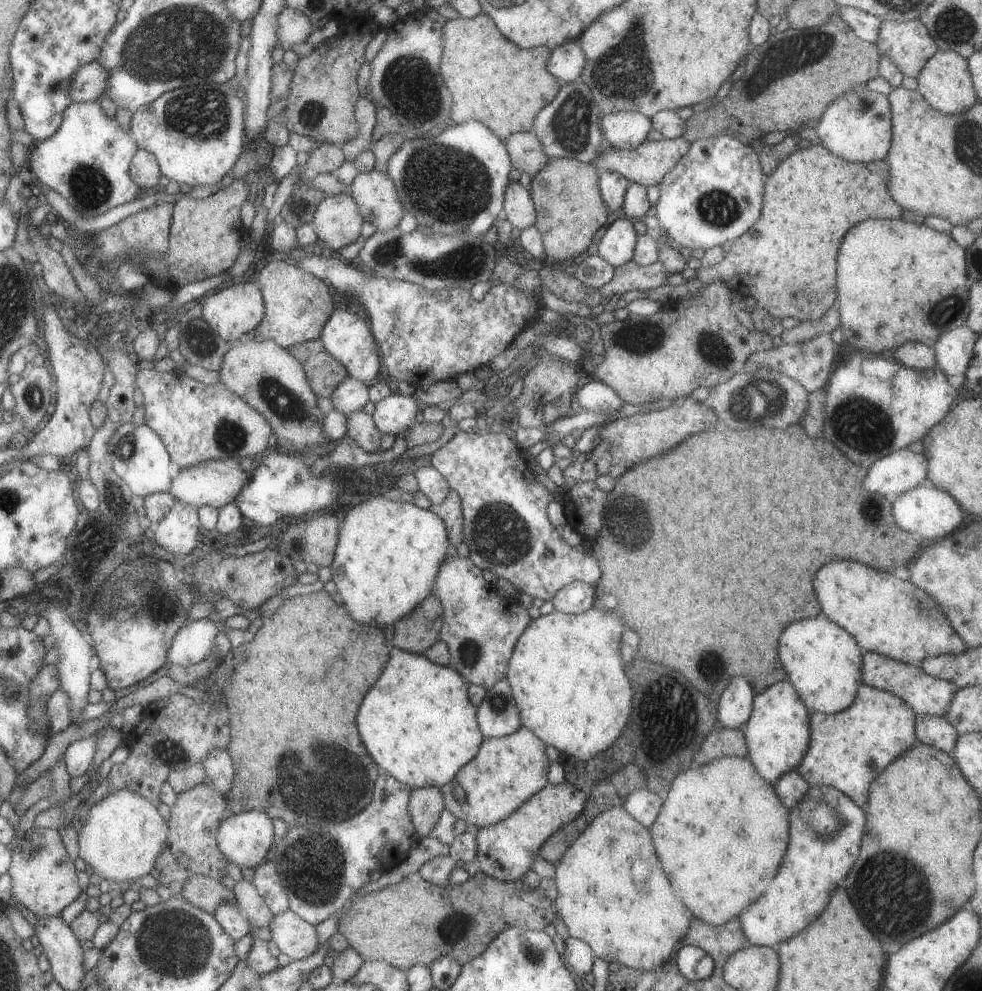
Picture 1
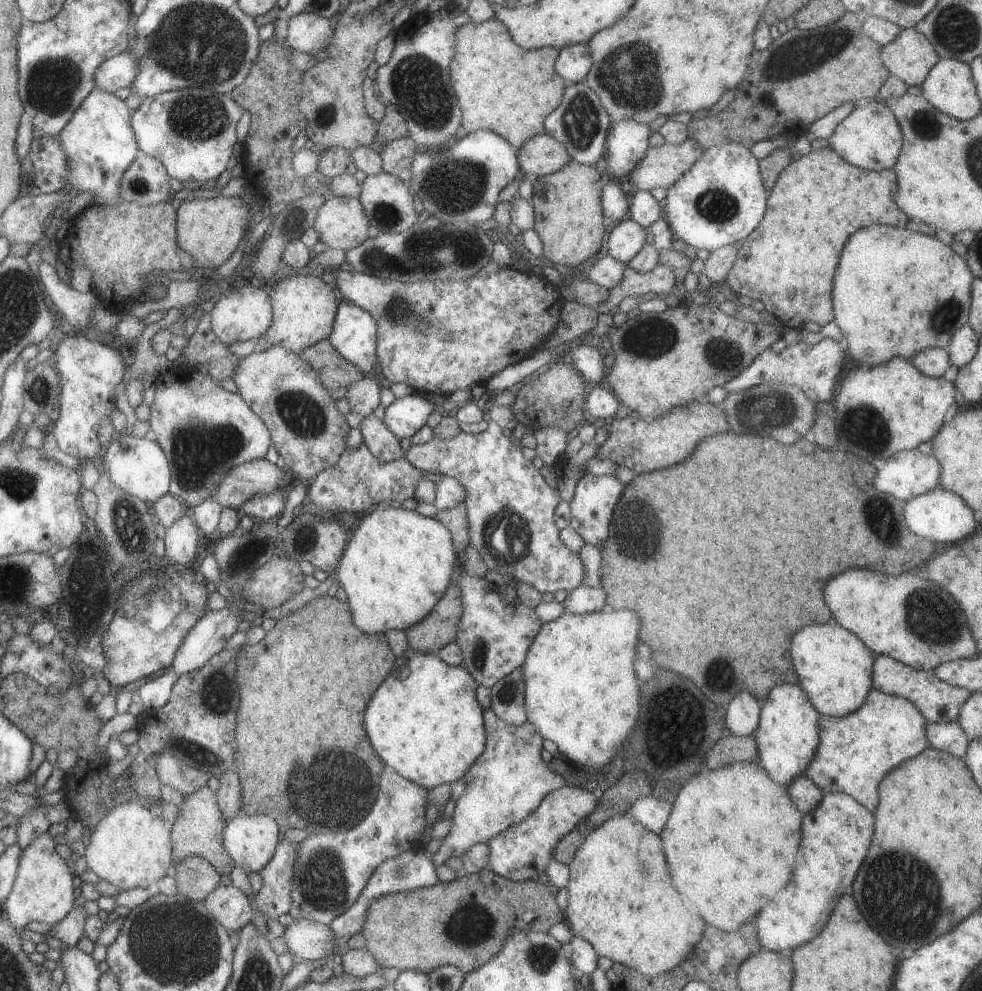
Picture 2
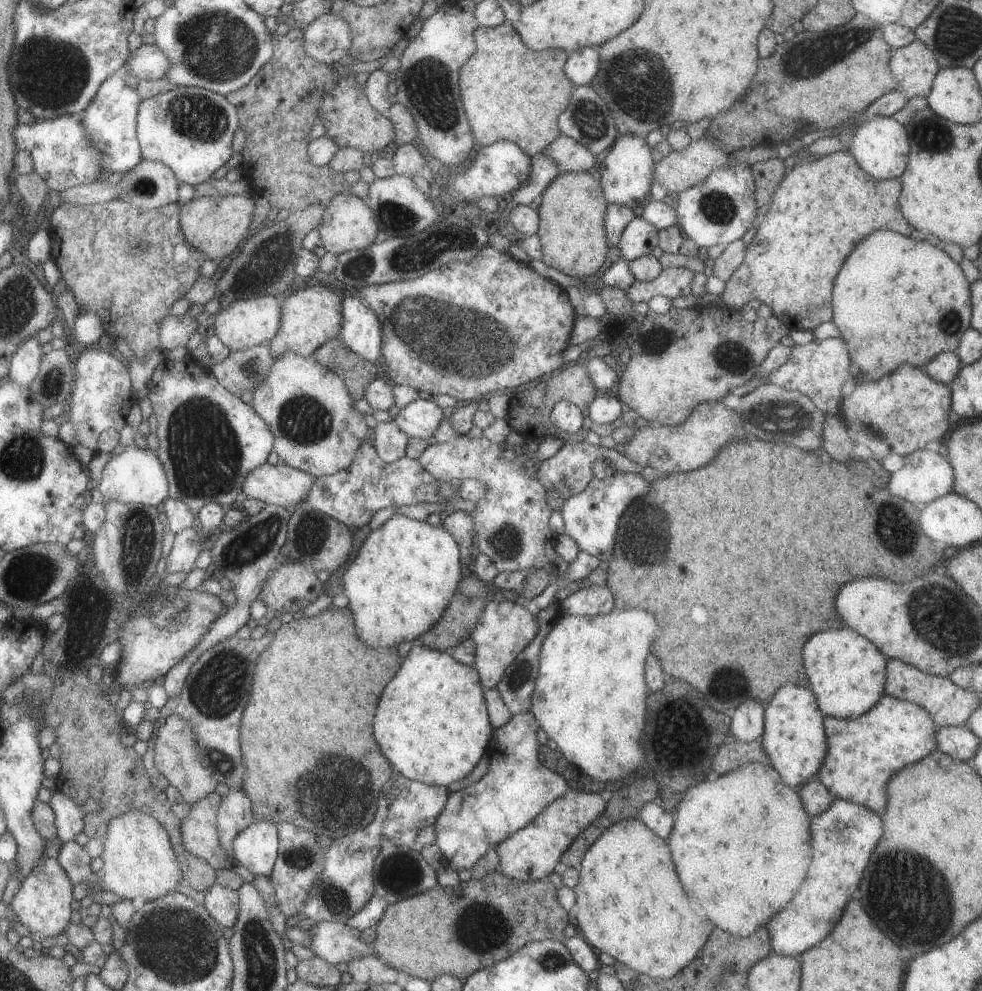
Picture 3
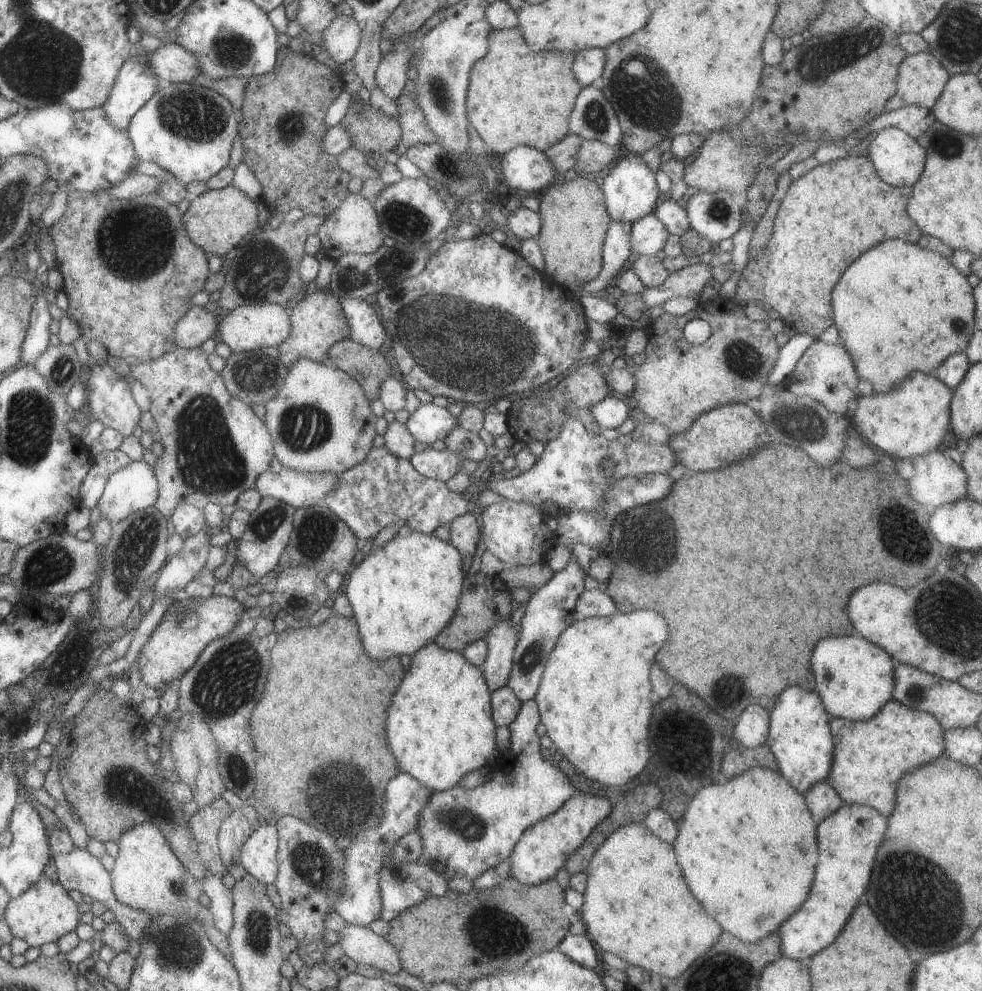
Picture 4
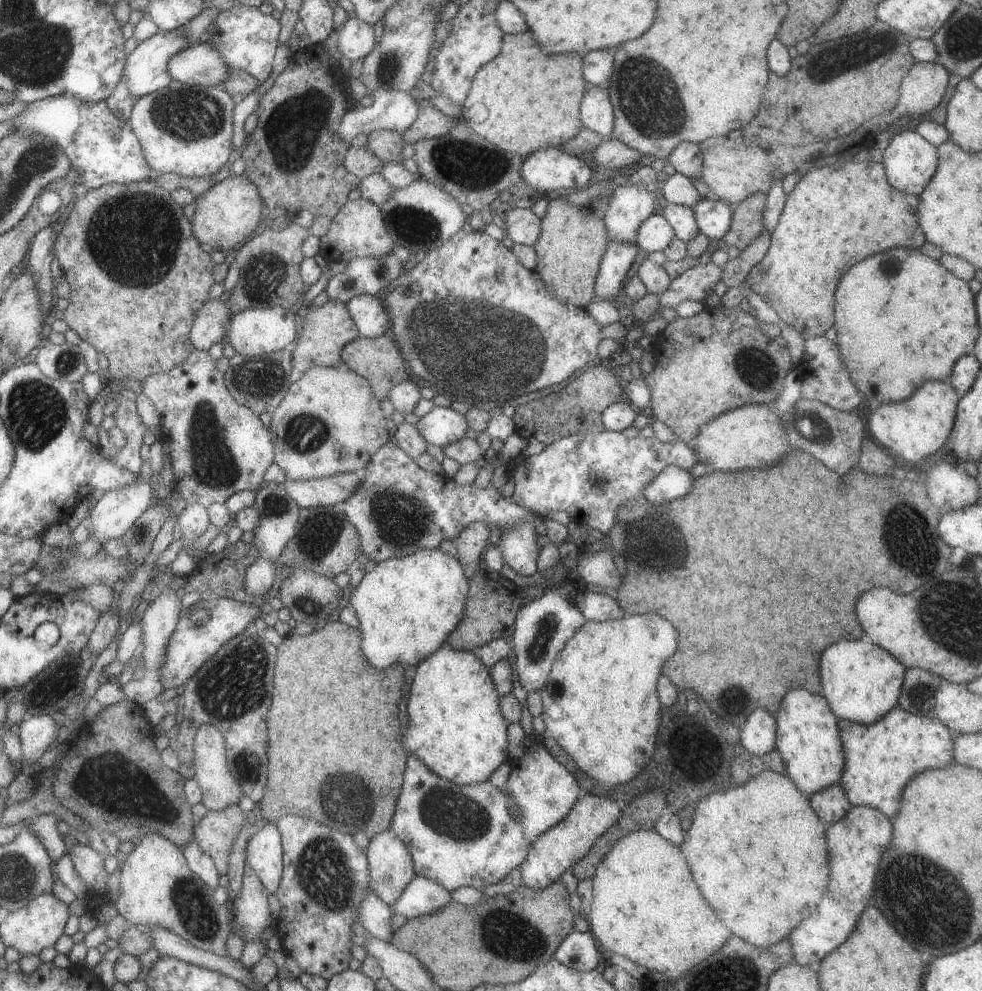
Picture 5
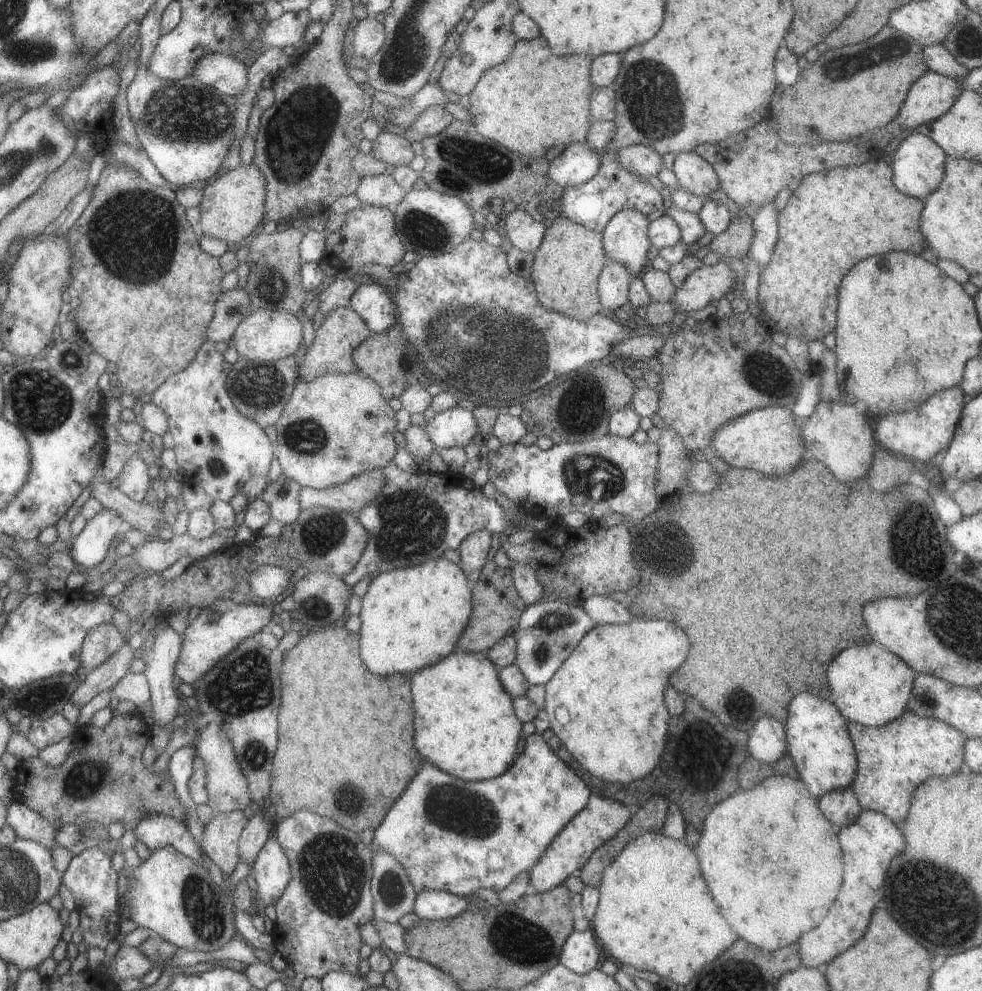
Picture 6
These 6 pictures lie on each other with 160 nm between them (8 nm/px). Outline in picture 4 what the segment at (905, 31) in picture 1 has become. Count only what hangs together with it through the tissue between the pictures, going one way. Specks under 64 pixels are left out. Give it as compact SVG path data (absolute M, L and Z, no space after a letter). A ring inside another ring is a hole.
M928 52L907 55L898 66L895 94L885 103L883 112L905 105L931 109L939 98L949 73Z

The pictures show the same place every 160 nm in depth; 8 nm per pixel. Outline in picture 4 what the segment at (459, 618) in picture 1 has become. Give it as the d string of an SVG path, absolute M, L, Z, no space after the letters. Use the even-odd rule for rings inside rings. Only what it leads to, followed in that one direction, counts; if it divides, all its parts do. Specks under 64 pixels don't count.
M499 618L489 630L487 634L483 636L485 646L487 646L488 651L481 666L481 670L490 691L497 690L498 688L505 687L507 679L509 678L509 671L512 665L512 652L517 644L517 638L519 638L519 624L511 624L511 618Z

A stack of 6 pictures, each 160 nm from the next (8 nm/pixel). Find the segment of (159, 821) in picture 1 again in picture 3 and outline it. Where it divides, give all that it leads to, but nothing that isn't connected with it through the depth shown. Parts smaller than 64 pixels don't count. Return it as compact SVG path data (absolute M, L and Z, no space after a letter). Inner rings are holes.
M131 810L112 818L102 842L100 880L111 896L134 903L154 901L174 891L183 879L168 834L151 815Z

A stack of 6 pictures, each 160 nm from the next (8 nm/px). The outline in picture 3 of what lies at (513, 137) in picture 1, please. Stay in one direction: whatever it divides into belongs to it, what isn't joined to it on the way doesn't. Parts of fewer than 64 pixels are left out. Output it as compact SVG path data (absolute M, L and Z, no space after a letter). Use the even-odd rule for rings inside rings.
M559 135L543 151L563 173L595 172L600 159L599 156L592 155L581 143L565 135Z

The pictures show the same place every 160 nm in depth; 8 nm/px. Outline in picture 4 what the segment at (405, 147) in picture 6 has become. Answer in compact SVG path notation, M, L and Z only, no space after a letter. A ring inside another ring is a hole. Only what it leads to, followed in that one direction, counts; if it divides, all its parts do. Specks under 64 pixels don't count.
M361 100L361 103L365 104L364 112L362 110L359 113L348 110L347 108L344 117L339 122L339 124L349 133L350 139L352 140L352 146L364 154L371 154L373 152L383 154L385 152L393 151L402 135L399 123L395 119L383 116L378 110L371 107L368 102L363 102Z

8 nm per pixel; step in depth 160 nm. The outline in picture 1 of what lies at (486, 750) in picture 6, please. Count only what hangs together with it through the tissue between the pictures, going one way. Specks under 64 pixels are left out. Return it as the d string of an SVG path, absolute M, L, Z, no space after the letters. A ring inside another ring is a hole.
M392 646L377 682L365 694L357 712L361 742L378 767L399 782L413 787L440 787L453 780L457 771L479 750L483 736L476 721L476 707L468 697L468 683L453 668L436 665L425 655Z

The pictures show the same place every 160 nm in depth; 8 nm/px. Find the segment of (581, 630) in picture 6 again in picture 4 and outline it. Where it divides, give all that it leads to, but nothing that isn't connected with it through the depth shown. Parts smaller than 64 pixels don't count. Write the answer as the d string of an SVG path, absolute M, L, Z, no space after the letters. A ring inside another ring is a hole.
M571 557L563 570L555 573L539 590L534 591L528 602L524 603L525 612L519 623L519 638L512 652L512 665L506 682L506 686L515 693L521 703L534 698L548 654L552 651L561 630L565 630L573 622L584 619L575 612L577 598L585 588L584 576L575 558Z

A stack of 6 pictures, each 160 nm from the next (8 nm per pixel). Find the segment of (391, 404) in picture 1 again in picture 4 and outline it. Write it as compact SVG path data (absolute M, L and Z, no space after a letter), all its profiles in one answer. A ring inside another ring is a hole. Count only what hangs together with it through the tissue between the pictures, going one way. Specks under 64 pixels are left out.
M432 403L421 404L417 410L409 413L404 426L414 441L426 443L428 446L435 440L443 441L457 425L457 420L446 408L435 406Z

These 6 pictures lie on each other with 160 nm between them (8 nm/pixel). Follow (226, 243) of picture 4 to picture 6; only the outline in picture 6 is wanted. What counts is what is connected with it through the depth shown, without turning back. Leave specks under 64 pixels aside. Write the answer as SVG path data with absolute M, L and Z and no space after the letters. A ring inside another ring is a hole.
M251 162L226 170L202 185L202 199L198 204L202 234L224 240L229 246L249 235L261 220L265 220L265 181L261 171Z

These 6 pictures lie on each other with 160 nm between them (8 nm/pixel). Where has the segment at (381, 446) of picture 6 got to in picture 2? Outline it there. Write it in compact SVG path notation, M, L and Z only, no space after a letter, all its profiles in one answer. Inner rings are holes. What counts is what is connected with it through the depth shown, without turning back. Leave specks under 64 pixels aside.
M273 345L264 351L254 351L245 358L239 359L231 378L238 394L245 404L261 419L269 431L272 445L278 452L280 464L295 480L308 483L316 474L332 467L346 449L345 439L350 426L345 415L336 407L334 398L329 396L322 385L317 372L307 364L298 353L287 350L281 345Z

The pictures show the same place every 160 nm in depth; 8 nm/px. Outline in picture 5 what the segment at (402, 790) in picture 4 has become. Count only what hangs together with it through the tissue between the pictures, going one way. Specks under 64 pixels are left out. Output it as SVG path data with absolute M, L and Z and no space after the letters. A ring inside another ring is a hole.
M368 889L368 893L364 895L361 906L358 908L357 921L365 928L369 936L389 943L394 931L390 925L392 913L391 908Z

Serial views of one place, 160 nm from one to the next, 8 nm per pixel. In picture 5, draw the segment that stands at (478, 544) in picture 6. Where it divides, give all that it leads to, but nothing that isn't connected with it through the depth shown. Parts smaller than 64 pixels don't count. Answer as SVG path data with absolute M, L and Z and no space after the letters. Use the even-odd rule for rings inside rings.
M476 522L468 524L454 540L457 549L457 560L468 579L473 578L473 575L480 570L479 558L489 546L488 537L488 525Z

